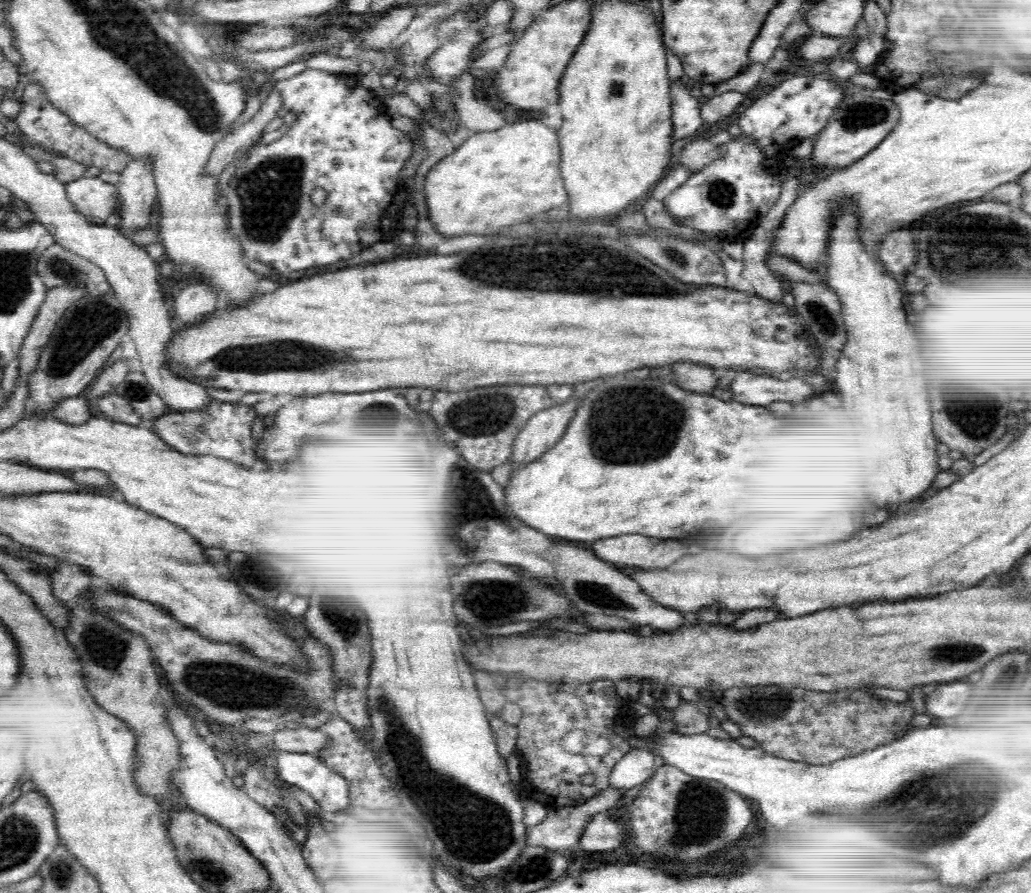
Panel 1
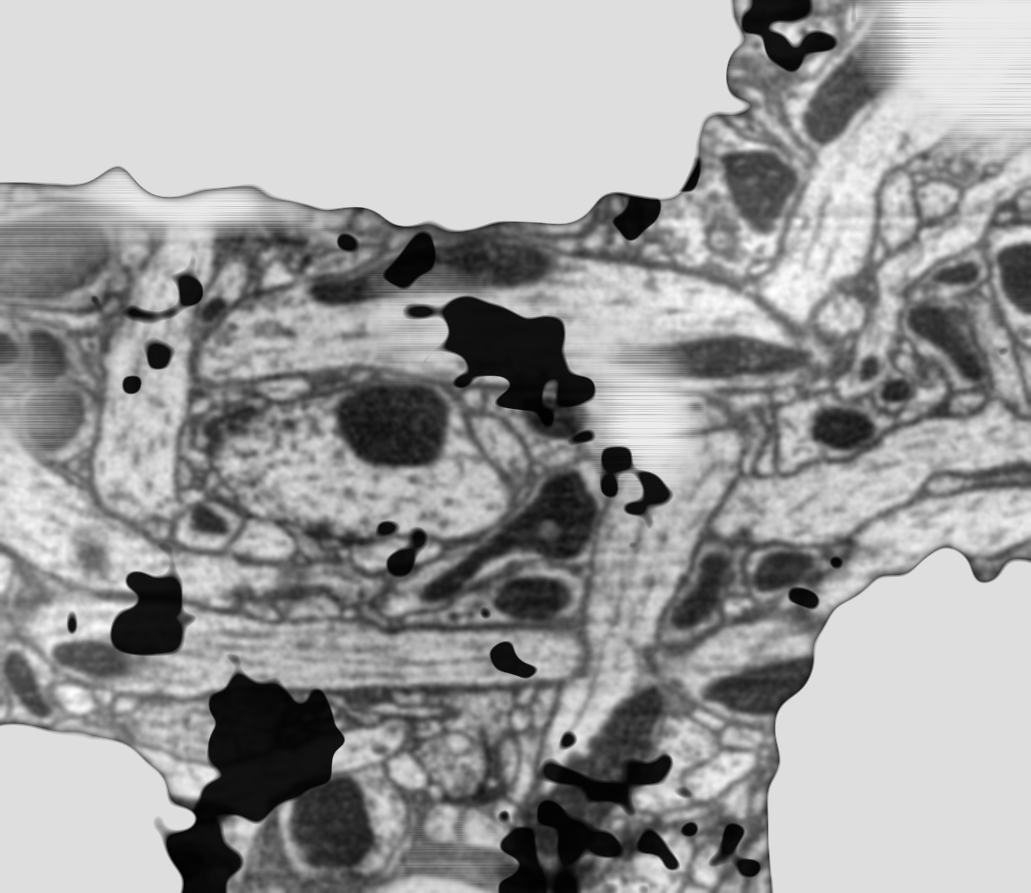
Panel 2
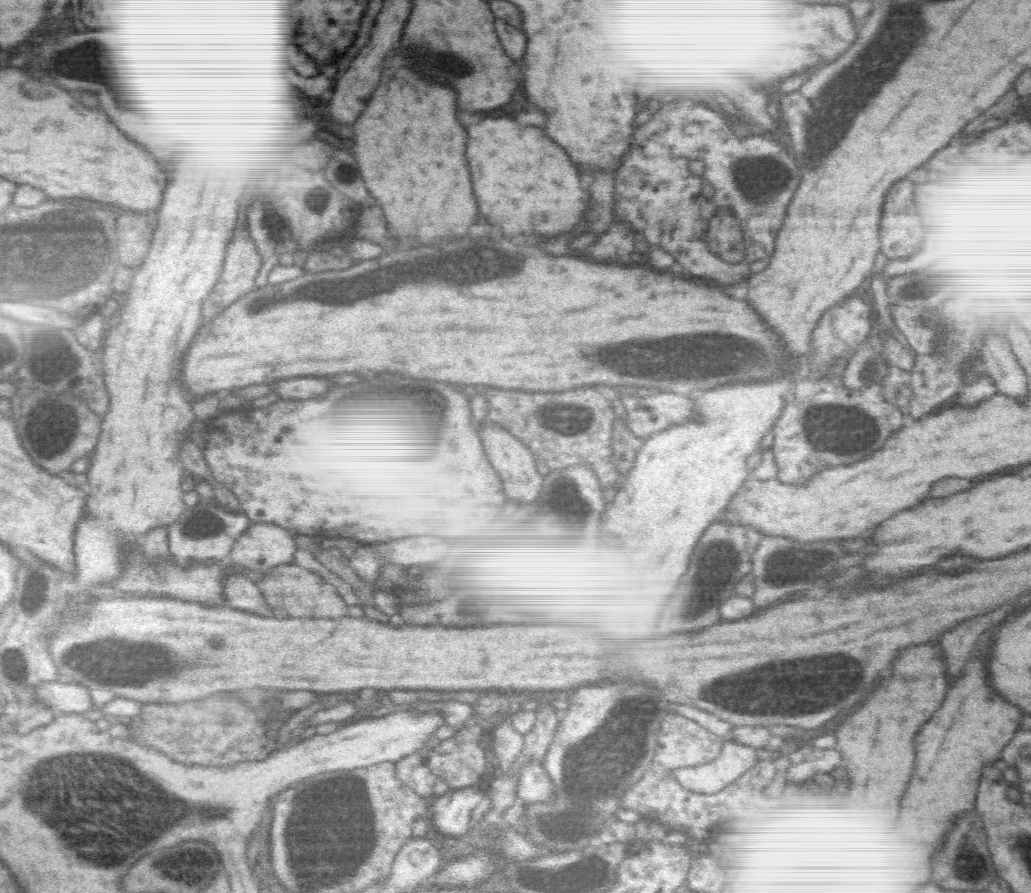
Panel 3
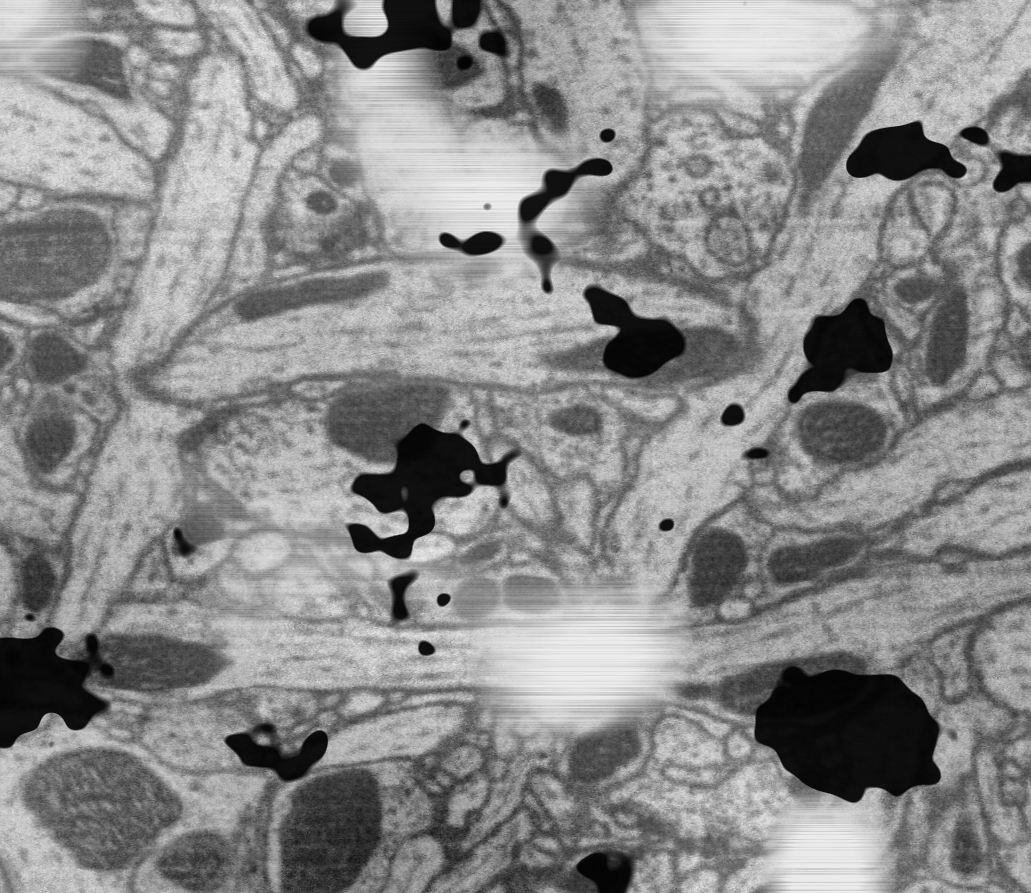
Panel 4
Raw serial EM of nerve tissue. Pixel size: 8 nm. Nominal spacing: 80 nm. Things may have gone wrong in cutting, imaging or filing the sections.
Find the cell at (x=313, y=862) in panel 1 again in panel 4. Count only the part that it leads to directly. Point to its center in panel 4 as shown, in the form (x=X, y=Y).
(x=704, y=885)

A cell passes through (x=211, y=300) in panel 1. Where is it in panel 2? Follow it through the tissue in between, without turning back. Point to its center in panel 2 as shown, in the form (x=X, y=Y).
(x=845, y=315)

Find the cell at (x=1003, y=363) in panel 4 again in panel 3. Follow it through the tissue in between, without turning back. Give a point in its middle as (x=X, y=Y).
(x=1009, y=376)

